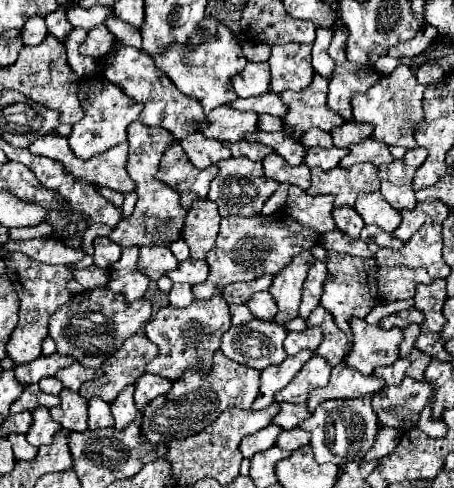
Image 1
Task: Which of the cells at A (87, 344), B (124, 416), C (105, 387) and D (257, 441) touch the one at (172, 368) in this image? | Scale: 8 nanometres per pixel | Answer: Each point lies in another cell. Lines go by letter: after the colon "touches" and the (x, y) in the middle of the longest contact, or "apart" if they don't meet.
A: touches (147, 321)
B: apart
C: touches (152, 343)
D: apart

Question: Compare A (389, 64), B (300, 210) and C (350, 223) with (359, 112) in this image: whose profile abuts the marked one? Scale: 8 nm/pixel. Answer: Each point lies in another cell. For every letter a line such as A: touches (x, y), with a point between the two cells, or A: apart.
A: touches (391, 71)
B: apart
C: apart

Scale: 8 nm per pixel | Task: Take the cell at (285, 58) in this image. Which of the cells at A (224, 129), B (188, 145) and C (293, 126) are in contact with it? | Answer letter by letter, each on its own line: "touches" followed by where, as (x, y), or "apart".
A: apart
B: apart
C: touches (299, 89)

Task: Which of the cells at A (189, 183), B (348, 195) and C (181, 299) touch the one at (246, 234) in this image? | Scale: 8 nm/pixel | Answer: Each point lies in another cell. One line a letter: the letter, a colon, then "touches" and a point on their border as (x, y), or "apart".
A: apart
B: apart
C: touches (193, 293)

